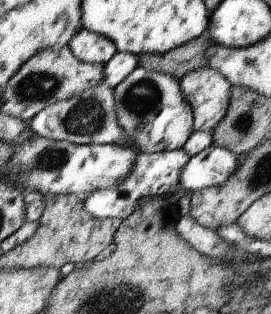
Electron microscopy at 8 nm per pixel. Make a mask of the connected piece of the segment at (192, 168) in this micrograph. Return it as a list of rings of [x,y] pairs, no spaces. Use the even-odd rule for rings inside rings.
[[[211,145],[191,156],[179,175],[179,185],[191,192],[223,185],[235,169],[239,169],[239,156],[230,149]]]

